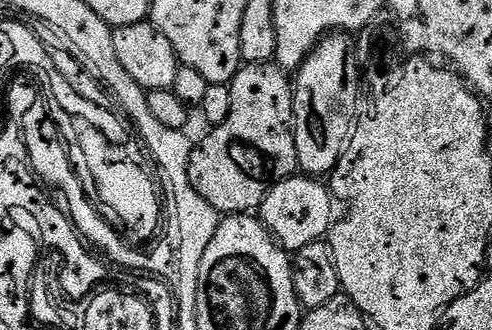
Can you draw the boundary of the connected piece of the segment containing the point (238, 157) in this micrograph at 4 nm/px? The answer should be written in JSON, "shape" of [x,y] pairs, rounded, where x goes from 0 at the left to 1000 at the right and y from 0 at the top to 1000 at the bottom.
{"shape":[[[514,188],[496,197],[465,252],[474,327],[457,376],[435,385],[413,433],[398,439],[384,485],[384,545],[392,570],[447,655],[510,648],[524,639],[539,594],[579,542],[608,515],[608,476],[600,445],[600,291],[585,215],[551,188]]]}

